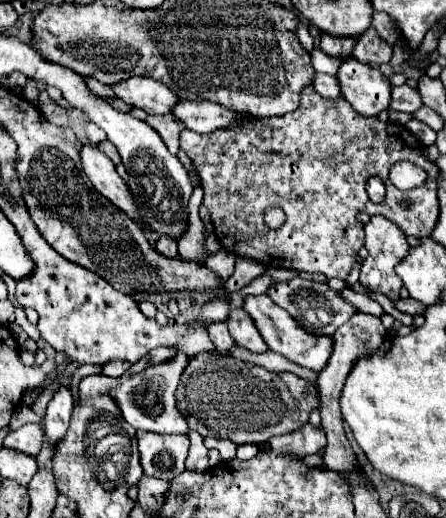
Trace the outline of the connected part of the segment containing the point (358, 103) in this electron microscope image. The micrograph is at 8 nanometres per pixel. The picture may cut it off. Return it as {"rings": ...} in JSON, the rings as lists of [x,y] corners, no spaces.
{"rings":[[[348,57],[346,61],[342,61],[336,77],[342,97],[360,115],[374,117],[380,111],[388,109],[392,85],[376,67],[364,65],[354,57]]]}

